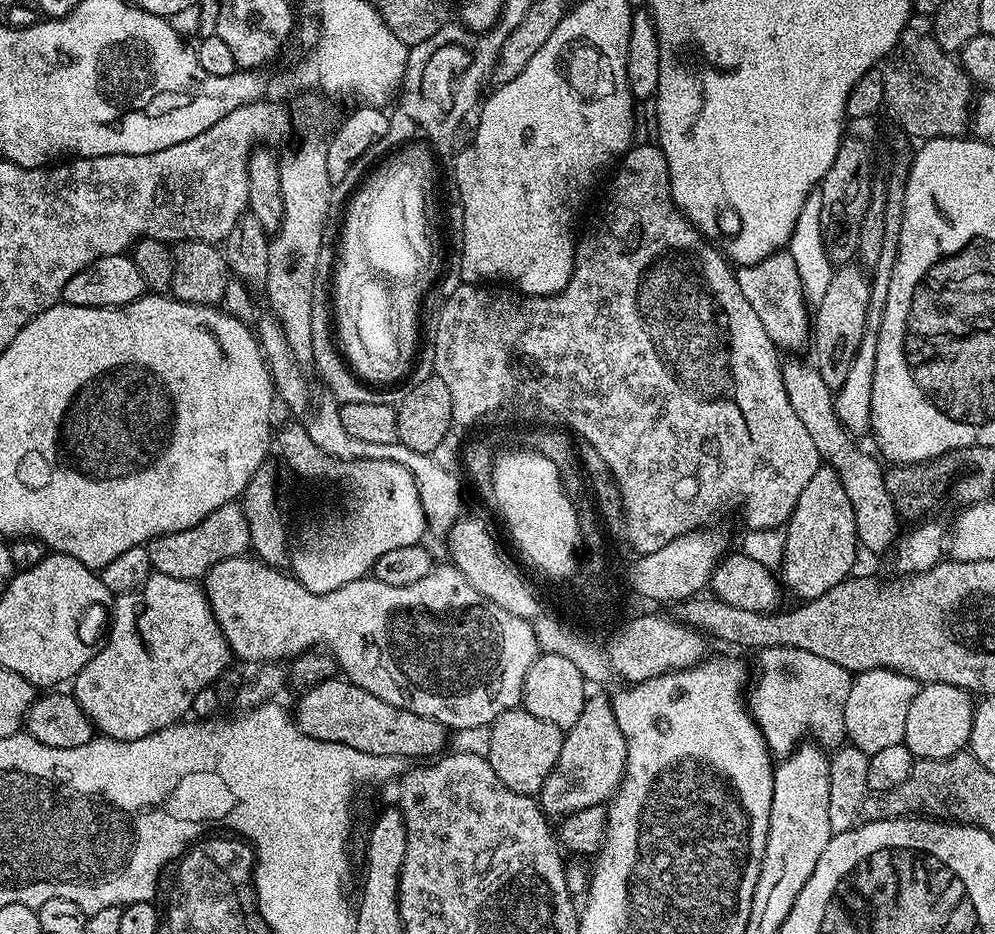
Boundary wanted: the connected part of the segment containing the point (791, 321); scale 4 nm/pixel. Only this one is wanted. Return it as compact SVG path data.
M781 250L767 256L757 264L745 264L735 269L738 290L742 290L746 302L758 314L766 334L777 349L784 348L788 354L800 354L810 344L810 300L804 294L802 278L794 262L791 251Z

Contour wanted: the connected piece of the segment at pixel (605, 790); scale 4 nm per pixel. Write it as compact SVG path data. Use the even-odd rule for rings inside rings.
M589 695L578 722L564 732L562 754L558 754L554 770L550 770L546 782L540 787L538 803L545 816L560 818L567 813L611 801L624 778L625 762L626 746L622 730L618 730L618 722L612 713L611 699L607 695Z

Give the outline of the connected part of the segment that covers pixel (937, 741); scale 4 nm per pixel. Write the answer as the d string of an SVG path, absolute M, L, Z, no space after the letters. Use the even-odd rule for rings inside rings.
M926 684L917 691L906 714L904 745L916 760L949 760L956 752L968 748L974 711L973 693L958 686Z

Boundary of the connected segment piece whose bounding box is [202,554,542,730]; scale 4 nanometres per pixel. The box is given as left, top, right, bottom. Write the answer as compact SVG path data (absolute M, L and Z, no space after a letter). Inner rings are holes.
M245 554L238 558L226 558L226 562L218 562L218 566L211 568L202 577L202 587L208 596L214 618L226 638L228 648L237 661L249 660L250 663L256 664L255 666L260 666L265 662L284 662L280 660L286 659L287 656L296 658L309 650L324 649L331 653L336 660L337 669L351 684L362 686L362 690L370 690L374 698L382 698L382 702L390 702L390 706L398 706L402 710L410 710L419 716L434 718L434 722L443 724L449 730L480 727L483 729L485 726L491 726L502 713L517 707L522 700L526 670L530 670L530 666L542 652L536 640L533 625L529 621L510 614L510 610L502 610L502 606L478 594L478 590L474 590L474 586L466 582L464 575L451 562L445 562L441 568L440 565L433 567L432 572L426 574L426 578L418 578L418 582L410 582L410 586L386 586L386 582L365 578L346 582L346 586L338 586L338 590L330 590L330 594L314 594L306 590L306 586L299 584L296 577L287 571L272 568L251 555Z

